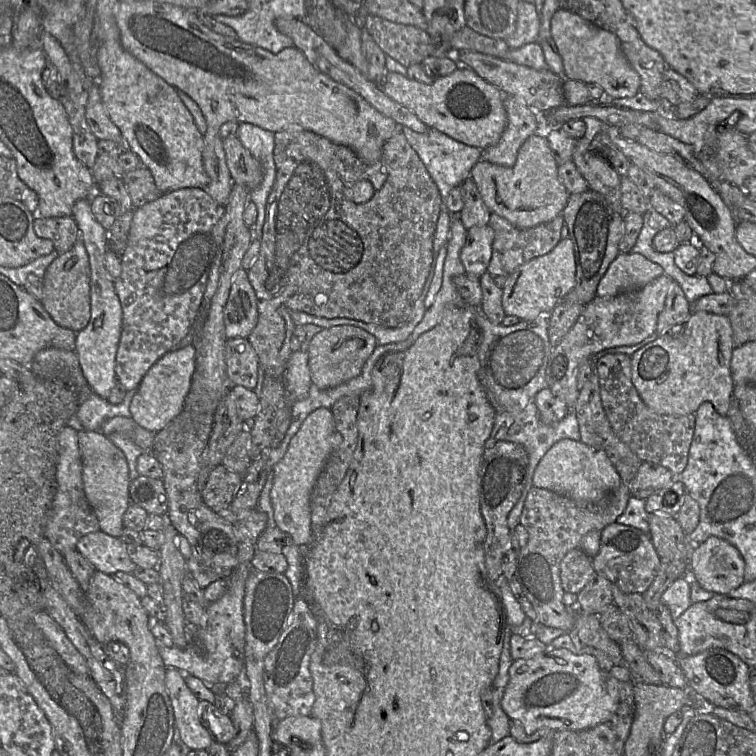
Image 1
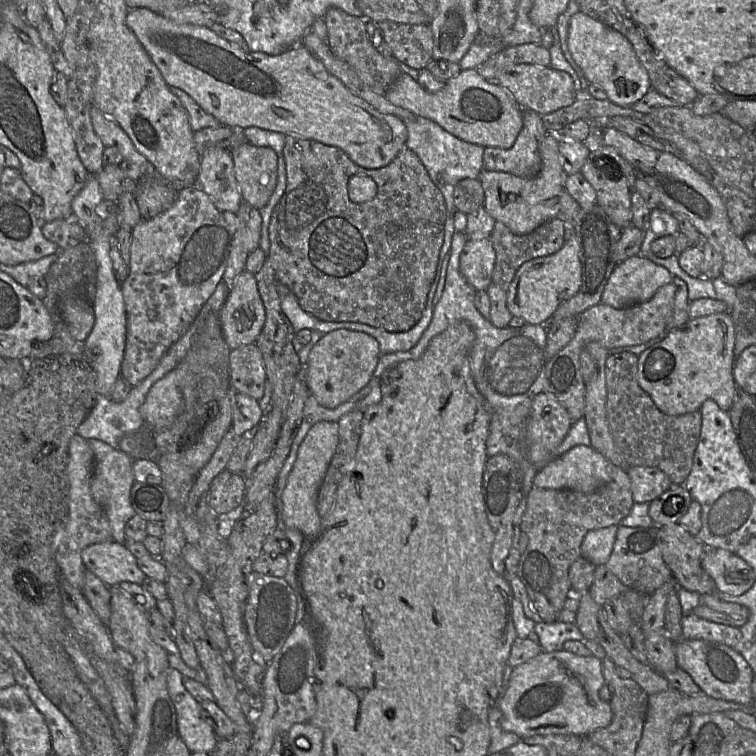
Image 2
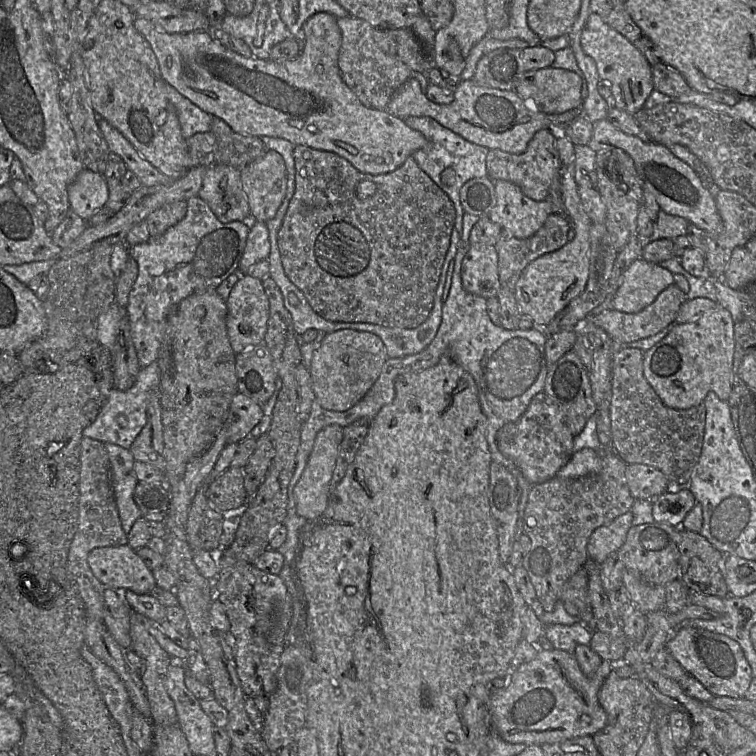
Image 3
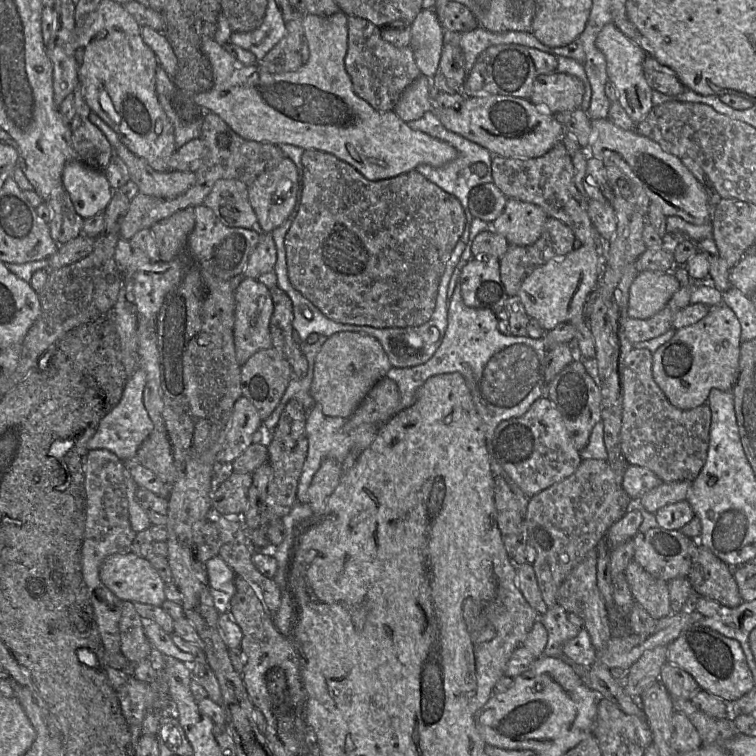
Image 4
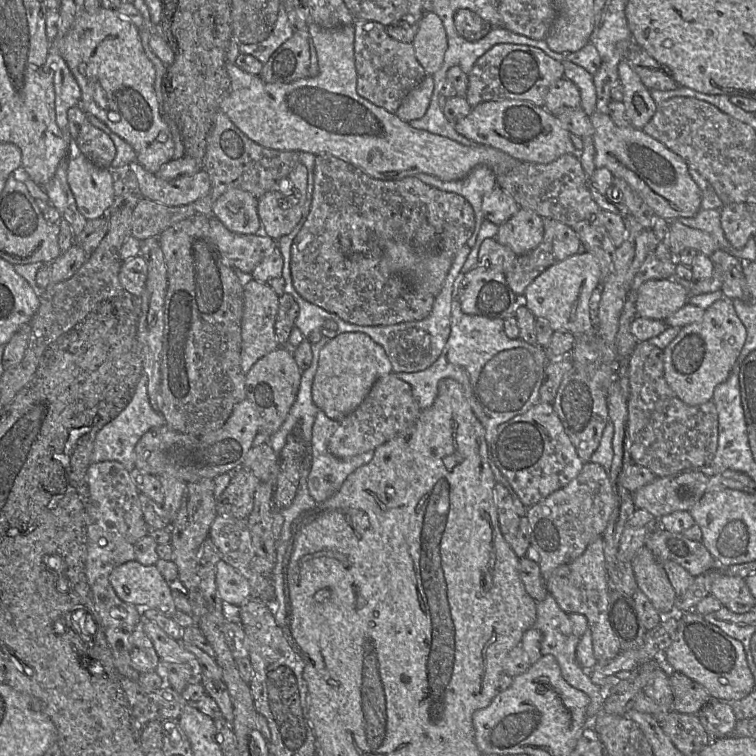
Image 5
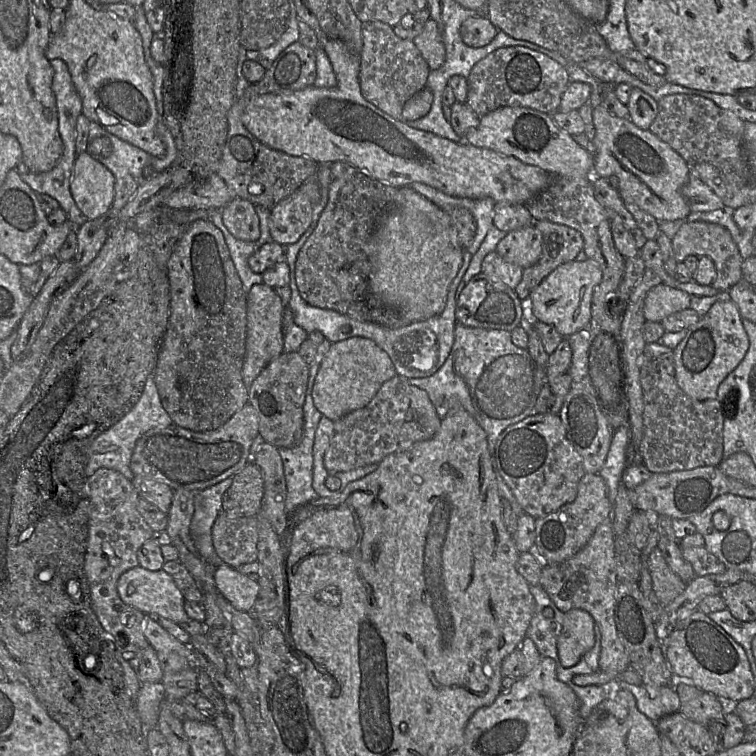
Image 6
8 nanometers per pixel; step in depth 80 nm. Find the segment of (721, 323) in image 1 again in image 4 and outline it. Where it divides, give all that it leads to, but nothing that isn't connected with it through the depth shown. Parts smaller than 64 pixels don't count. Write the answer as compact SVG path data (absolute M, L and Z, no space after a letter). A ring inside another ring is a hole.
M724 303L712 306L701 320L676 330L668 342L653 352L653 378L674 407L681 410L696 408L706 404L711 389L728 391L733 387L740 345L741 325L733 310Z

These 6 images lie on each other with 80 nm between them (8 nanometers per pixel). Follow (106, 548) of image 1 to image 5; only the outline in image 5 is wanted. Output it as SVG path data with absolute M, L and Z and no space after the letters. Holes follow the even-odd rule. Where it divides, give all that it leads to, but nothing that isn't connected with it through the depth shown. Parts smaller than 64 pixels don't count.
M135 559L114 568L109 579L125 603L140 609L156 609L170 617L177 610L172 589L155 565L145 566Z

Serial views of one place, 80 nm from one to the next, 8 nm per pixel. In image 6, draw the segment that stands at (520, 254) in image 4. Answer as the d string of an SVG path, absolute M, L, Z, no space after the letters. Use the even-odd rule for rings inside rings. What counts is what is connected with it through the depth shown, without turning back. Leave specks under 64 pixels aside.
M547 220L534 221L534 225L542 235L542 253L535 264L523 269L522 279L514 288L516 295L521 300L526 300L531 291L558 266L575 260L584 247L583 237L577 230L571 227Z

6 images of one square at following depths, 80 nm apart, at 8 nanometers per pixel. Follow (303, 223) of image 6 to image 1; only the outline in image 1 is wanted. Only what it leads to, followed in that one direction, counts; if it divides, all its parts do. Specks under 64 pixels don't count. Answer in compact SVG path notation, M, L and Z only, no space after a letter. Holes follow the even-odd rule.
M236 135L223 139L222 144L234 182L249 191L257 187L263 180L263 169L259 161L250 154Z

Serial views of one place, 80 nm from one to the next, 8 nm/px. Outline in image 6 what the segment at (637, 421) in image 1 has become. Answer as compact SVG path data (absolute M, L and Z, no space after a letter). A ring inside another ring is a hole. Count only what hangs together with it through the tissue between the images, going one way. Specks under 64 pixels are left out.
M658 342L647 343L640 357L640 382L643 390L643 438L637 448L639 462L652 474L692 470L704 466L719 467L723 458L723 425L728 417L726 402L717 399L695 400L686 395L675 378L673 349Z

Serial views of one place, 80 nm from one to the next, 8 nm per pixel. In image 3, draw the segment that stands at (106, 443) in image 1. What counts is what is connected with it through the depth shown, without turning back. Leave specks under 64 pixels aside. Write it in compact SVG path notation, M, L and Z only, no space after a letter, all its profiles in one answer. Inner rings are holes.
M104 444L105 450L108 454L110 463L110 477L113 488L114 498L119 512L121 525L126 534L128 534L135 523L141 518L141 512L134 501L134 490L138 481L134 473L134 458L128 449L124 449L114 444Z

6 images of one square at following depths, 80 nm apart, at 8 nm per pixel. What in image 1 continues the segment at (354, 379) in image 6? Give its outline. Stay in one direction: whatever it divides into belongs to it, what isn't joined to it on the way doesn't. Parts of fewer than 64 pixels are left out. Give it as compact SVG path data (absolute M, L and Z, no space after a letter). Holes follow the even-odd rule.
M337 325L322 328L313 336L308 346L311 384L320 389L328 389L358 376L377 344L374 335L357 326Z

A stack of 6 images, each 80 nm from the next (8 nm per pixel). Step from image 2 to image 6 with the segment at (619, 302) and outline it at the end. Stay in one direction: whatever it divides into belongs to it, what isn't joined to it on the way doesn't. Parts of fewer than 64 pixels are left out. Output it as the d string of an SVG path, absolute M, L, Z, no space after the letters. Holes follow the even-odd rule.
M663 283L652 287L644 300L643 314L647 321L662 322L671 314L690 308L691 295Z

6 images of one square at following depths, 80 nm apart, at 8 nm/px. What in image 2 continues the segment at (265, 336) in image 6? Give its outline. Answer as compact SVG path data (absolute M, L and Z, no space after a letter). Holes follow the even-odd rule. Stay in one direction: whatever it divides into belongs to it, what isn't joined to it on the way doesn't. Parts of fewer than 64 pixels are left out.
M243 271L233 281L219 311L222 334L232 350L255 343L265 323L265 308L254 274Z

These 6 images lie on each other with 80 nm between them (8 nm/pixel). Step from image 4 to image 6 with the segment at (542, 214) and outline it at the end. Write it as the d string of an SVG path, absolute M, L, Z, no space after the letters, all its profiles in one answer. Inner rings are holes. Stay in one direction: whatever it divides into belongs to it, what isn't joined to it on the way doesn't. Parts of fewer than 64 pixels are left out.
M534 224L510 231L498 243L496 252L507 262L527 268L535 264L542 253L542 235Z

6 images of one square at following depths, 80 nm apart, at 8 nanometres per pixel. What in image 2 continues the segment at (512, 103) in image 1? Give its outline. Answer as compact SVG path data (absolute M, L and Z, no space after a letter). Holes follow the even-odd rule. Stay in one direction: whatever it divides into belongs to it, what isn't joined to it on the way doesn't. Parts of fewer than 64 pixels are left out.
M523 110L523 126L511 148L484 148L484 169L523 178L536 176L542 165L539 144L547 134L541 116L532 110Z

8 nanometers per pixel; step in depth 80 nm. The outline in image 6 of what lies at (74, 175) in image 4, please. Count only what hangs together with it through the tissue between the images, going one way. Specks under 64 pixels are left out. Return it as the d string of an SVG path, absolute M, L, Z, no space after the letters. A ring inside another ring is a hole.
M77 154L70 191L86 220L97 219L112 208L115 180L113 173L90 154Z

